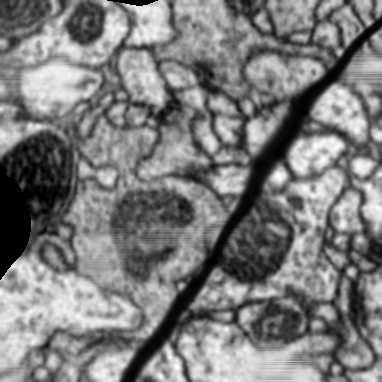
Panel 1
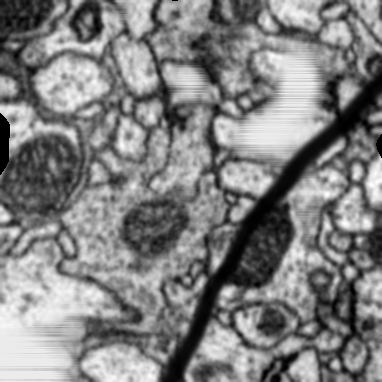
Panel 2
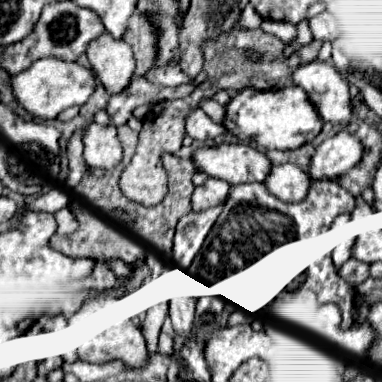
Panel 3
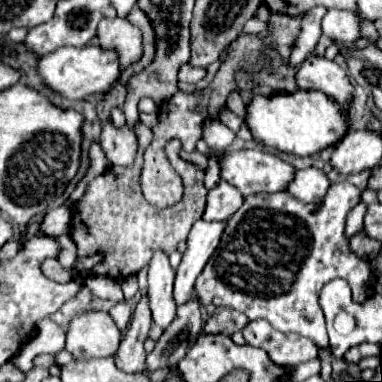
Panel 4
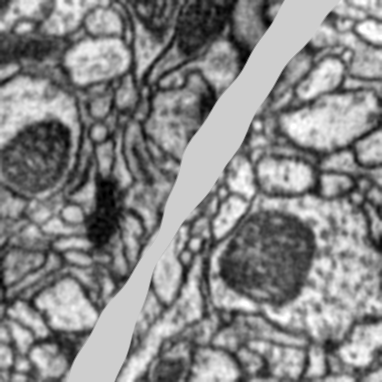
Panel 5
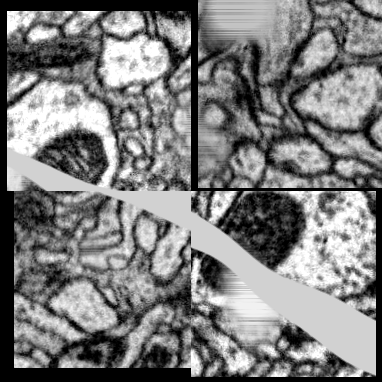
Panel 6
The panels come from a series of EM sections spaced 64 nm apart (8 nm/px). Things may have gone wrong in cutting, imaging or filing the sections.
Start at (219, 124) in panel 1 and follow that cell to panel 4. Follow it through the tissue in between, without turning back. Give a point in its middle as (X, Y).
(219, 137)

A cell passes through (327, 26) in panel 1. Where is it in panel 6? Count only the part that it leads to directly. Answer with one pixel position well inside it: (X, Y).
(379, 6)

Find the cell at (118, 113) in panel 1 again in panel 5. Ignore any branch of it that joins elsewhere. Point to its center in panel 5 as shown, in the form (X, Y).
(105, 153)

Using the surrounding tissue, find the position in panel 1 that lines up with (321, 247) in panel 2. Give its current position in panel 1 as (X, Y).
(326, 248)

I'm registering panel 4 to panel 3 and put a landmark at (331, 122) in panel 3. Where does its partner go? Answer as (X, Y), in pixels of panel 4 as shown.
(344, 123)

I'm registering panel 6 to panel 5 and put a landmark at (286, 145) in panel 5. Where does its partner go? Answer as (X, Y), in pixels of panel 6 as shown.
(289, 123)

